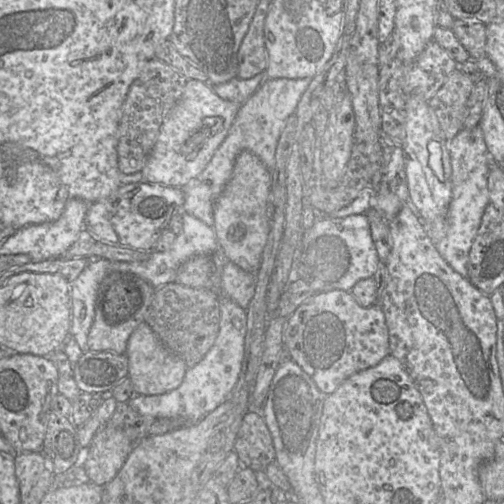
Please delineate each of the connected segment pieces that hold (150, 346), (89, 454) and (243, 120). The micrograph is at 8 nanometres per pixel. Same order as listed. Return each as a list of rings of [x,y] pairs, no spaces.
[[[140,323],[132,332],[126,347],[128,377],[135,394],[158,395],[176,389],[182,383],[188,366],[178,356],[172,354],[158,339],[151,327]]]
[[[103,427],[87,449],[81,448],[75,466],[83,466],[90,481],[105,486],[121,469],[138,441],[129,438],[121,429]]]
[[[265,71],[250,79],[234,78],[228,82],[211,85],[223,100],[240,105],[235,119],[224,141],[215,151],[204,170],[182,187],[184,203],[182,213],[187,213],[213,228],[213,203],[229,181],[238,154],[248,150],[255,154],[271,170],[275,165],[275,151],[287,119],[295,113],[301,96],[312,78],[276,78],[266,80]]]

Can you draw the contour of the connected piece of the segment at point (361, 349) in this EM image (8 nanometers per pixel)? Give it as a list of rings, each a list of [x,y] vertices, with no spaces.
[[[339,289],[313,294],[298,306],[285,322],[283,347],[326,395],[353,374],[377,365],[390,354],[388,328],[380,305],[363,307],[350,291]]]

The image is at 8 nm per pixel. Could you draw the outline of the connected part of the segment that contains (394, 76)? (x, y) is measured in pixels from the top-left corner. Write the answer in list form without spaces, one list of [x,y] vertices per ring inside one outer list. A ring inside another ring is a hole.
[[[431,40],[422,53],[411,63],[403,63],[398,58],[380,67],[378,95],[380,107],[393,107],[405,110],[405,105],[412,97],[422,97],[429,101],[457,68],[456,61],[436,41]]]

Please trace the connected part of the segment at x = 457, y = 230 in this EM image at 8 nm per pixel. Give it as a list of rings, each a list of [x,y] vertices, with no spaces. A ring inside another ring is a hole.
[[[480,126],[461,129],[447,141],[452,167],[452,199],[444,221],[444,235],[435,241],[440,255],[463,277],[468,277],[469,252],[479,230],[485,208],[490,203],[487,179],[493,162],[487,150]]]

